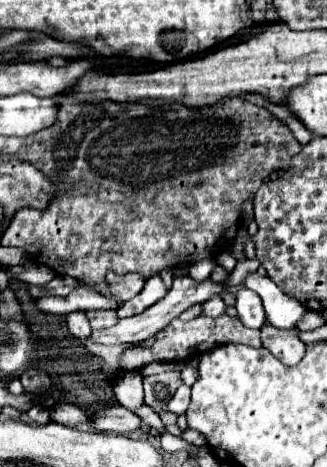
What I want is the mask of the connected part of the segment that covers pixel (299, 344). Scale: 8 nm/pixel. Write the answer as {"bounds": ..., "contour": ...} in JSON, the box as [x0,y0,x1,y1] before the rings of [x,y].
{"bounds":[261,325,305,365],"contour":[[[271,325],[261,327],[263,347],[269,349],[281,363],[295,365],[305,355],[305,343],[299,339],[299,329],[273,329]]]}

